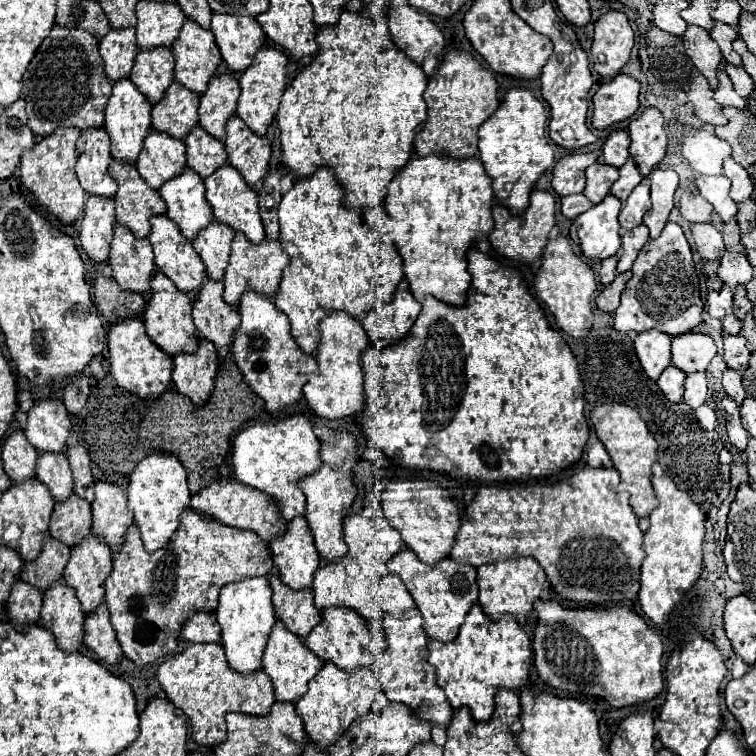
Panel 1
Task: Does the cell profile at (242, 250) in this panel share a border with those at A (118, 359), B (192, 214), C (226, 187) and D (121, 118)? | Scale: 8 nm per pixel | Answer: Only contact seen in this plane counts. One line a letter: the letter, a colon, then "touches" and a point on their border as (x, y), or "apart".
A: apart
B: apart
C: touches (247, 238)
D: apart

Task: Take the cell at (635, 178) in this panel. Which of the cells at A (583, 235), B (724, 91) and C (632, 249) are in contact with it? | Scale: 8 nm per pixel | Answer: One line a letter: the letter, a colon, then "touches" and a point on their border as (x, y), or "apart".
A: touches (616, 197)
B: apart
C: apart

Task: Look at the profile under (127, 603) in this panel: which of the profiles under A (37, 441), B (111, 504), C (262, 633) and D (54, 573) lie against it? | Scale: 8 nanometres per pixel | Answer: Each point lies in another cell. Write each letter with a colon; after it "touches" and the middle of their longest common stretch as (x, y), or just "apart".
A: apart
B: touches (123, 539)
C: touches (233, 582)
D: apart

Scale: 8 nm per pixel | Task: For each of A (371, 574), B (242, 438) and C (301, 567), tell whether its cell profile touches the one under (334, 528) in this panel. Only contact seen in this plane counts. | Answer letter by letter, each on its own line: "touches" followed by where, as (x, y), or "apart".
A: touches (343, 539)
B: touches (309, 474)
C: touches (312, 537)

